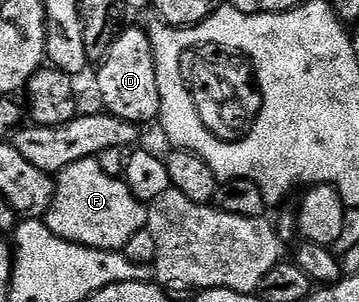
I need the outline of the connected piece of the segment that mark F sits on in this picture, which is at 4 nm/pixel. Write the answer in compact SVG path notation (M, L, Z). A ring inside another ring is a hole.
M95 157L83 159L57 175L54 202L44 221L63 240L92 249L123 251L134 234L147 229L148 207L134 198L123 179L110 176L100 163Z

